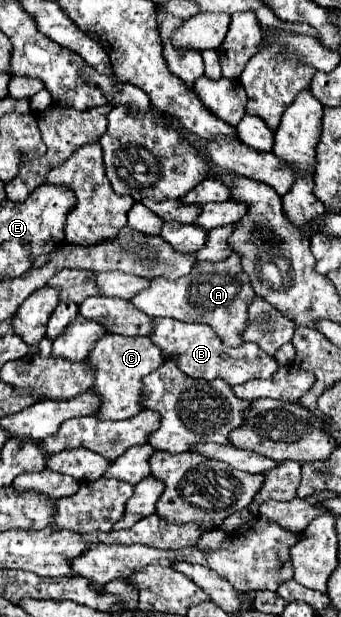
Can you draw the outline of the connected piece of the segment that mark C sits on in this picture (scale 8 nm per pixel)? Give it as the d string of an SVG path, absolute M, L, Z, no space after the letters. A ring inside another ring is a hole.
M105 333L101 339L95 341L85 363L95 373L95 381L91 389L99 397L99 409L93 413L93 417L97 417L99 421L115 421L115 419L127 419L141 411L139 383L145 375L149 375L151 371L163 365L163 355L159 347L155 347L147 337L141 335L125 337L125 335Z

